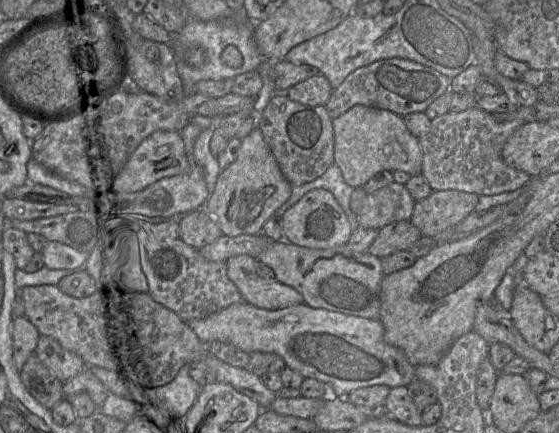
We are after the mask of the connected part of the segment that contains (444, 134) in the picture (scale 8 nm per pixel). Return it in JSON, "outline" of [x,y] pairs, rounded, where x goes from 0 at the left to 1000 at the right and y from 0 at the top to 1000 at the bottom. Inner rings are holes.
{"outline":[[[852,245],[828,259],[801,259],[773,277],[771,298],[750,319],[757,379],[753,402],[775,441],[818,436],[853,450],[887,450],[898,443],[925,439],[941,427],[952,406],[943,397],[909,383],[896,363],[898,342],[907,321],[939,279],[889,279],[880,261]]]}

